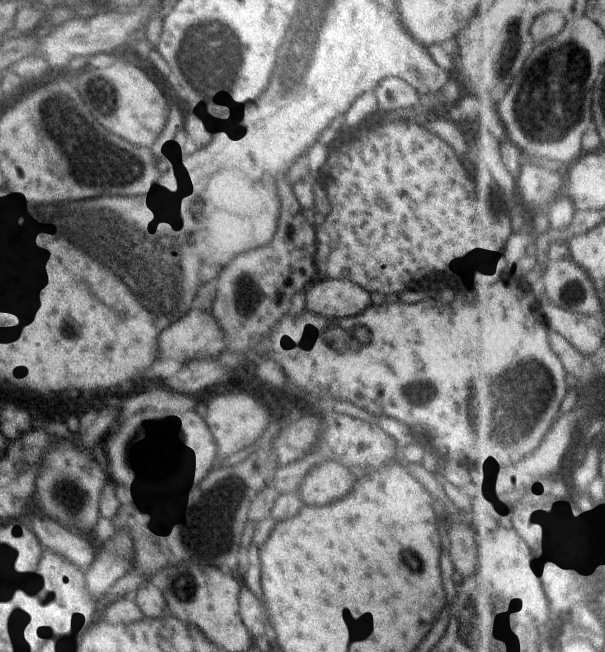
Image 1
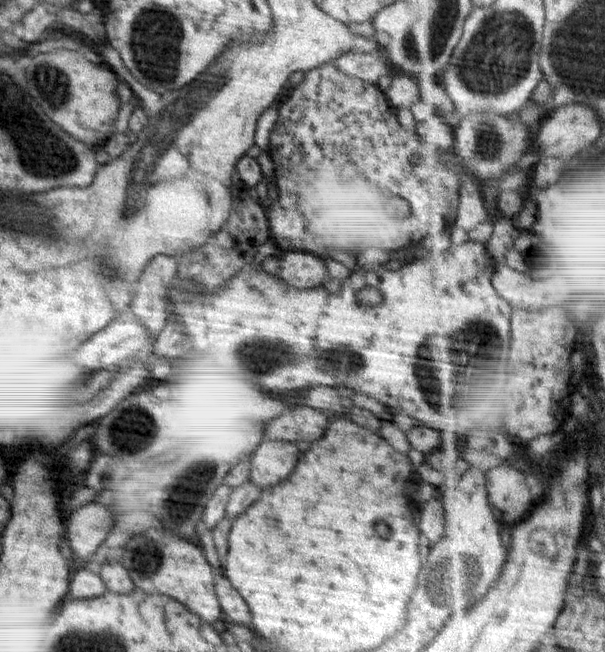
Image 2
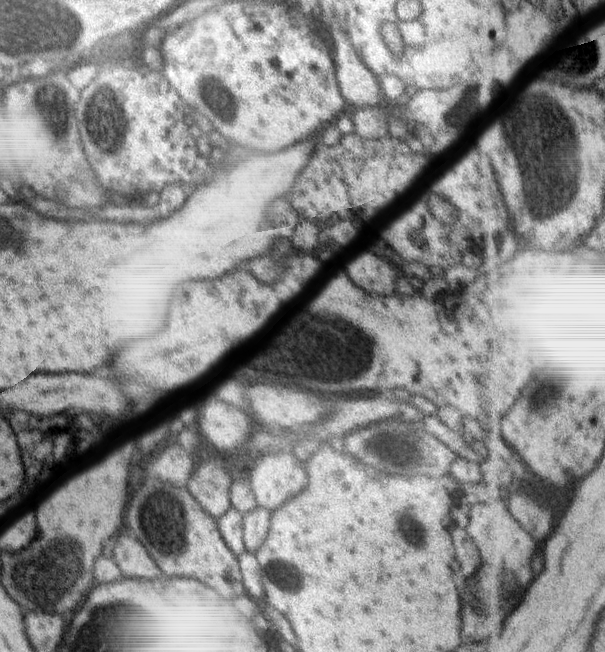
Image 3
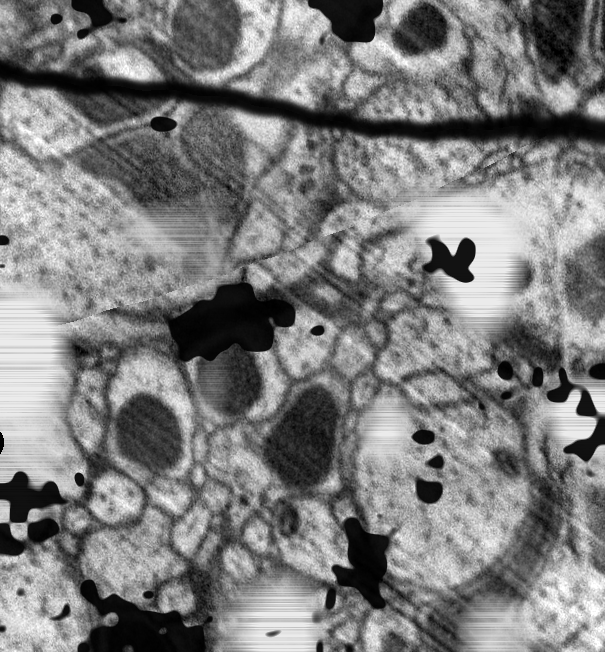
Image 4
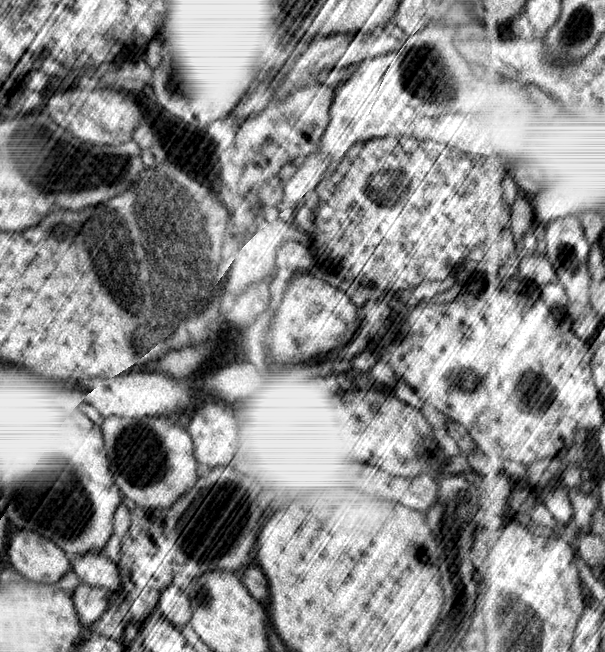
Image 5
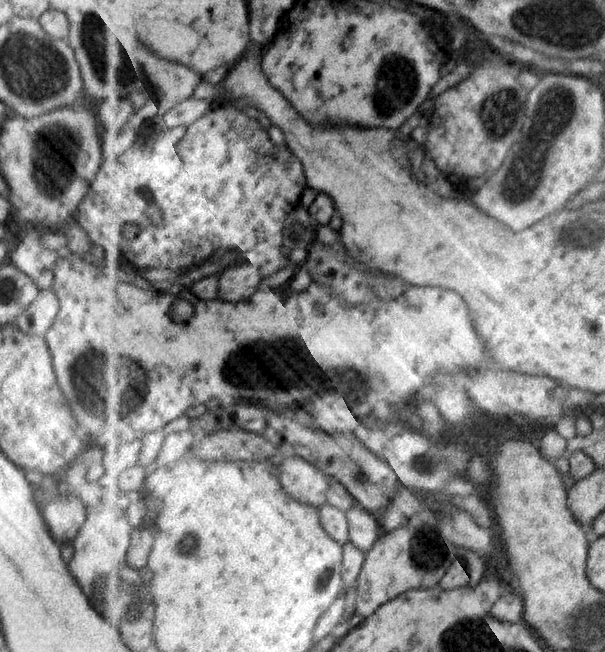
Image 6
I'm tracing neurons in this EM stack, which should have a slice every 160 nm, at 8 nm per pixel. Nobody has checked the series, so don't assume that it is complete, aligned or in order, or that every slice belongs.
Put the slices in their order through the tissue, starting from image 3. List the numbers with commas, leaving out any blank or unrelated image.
3, 6, 2, 1, 4, 5

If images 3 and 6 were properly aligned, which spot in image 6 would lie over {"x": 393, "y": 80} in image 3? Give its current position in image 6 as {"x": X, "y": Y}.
{"x": 220, "y": 66}

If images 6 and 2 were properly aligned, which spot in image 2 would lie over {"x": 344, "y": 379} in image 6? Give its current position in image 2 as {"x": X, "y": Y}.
{"x": 229, "y": 342}

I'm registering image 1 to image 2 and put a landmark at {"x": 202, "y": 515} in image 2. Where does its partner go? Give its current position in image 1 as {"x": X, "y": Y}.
{"x": 233, "y": 535}

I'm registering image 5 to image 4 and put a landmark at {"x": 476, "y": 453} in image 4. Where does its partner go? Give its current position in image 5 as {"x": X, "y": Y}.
{"x": 394, "y": 541}

